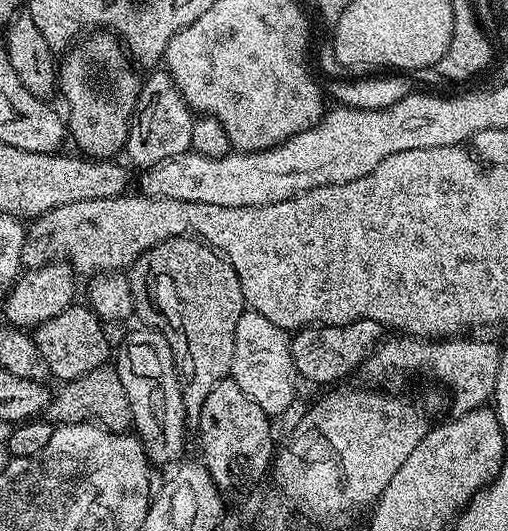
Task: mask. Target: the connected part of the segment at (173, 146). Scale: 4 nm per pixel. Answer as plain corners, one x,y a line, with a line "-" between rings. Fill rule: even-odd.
155,68
148,74
151,75
148,78
146,75
139,87
139,99
135,105
135,115
131,117
131,127
125,147
125,155
127,154
128,158
126,161
132,167
160,166
165,160
173,160
177,156
188,153
193,140
196,115
181,96
177,84
166,69

